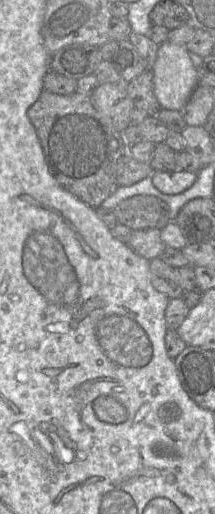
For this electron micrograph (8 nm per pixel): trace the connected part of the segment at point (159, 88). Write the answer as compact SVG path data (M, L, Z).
M166 41L159 45L151 68L154 94L162 109L181 111L199 85L199 74L186 46Z

